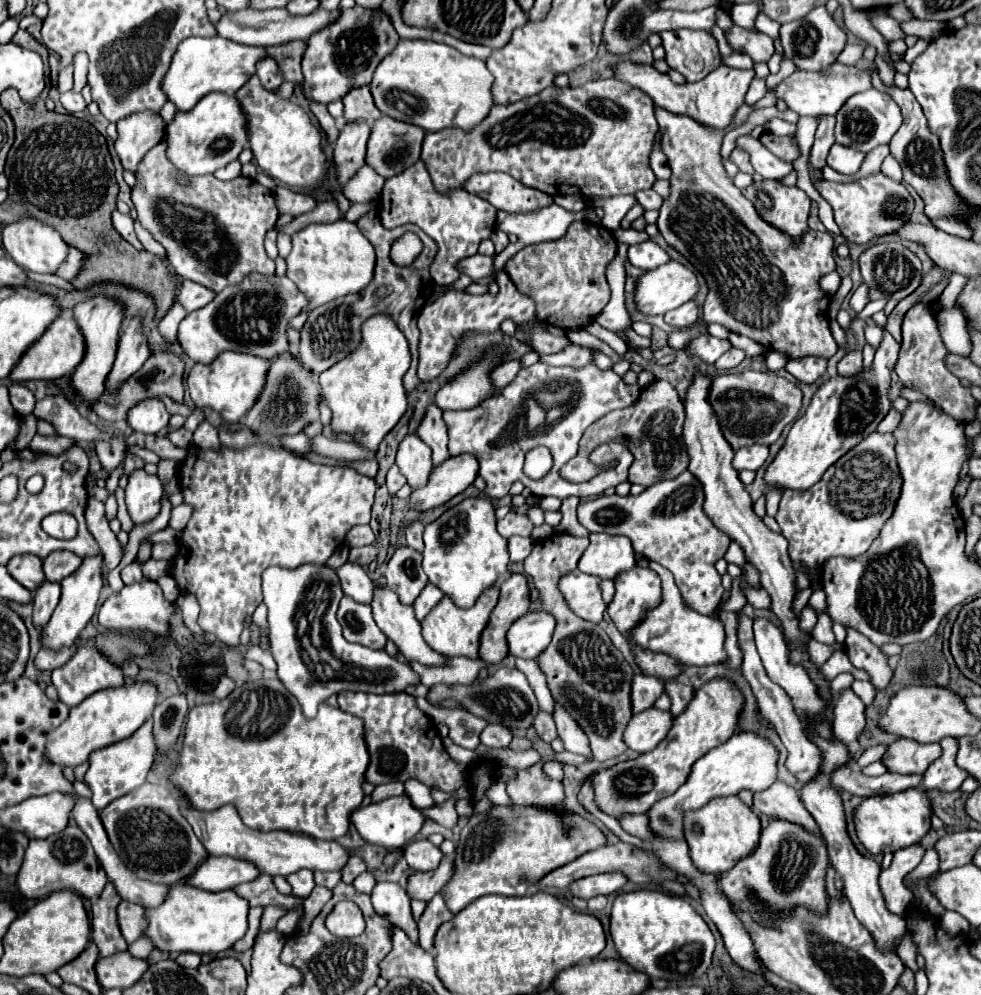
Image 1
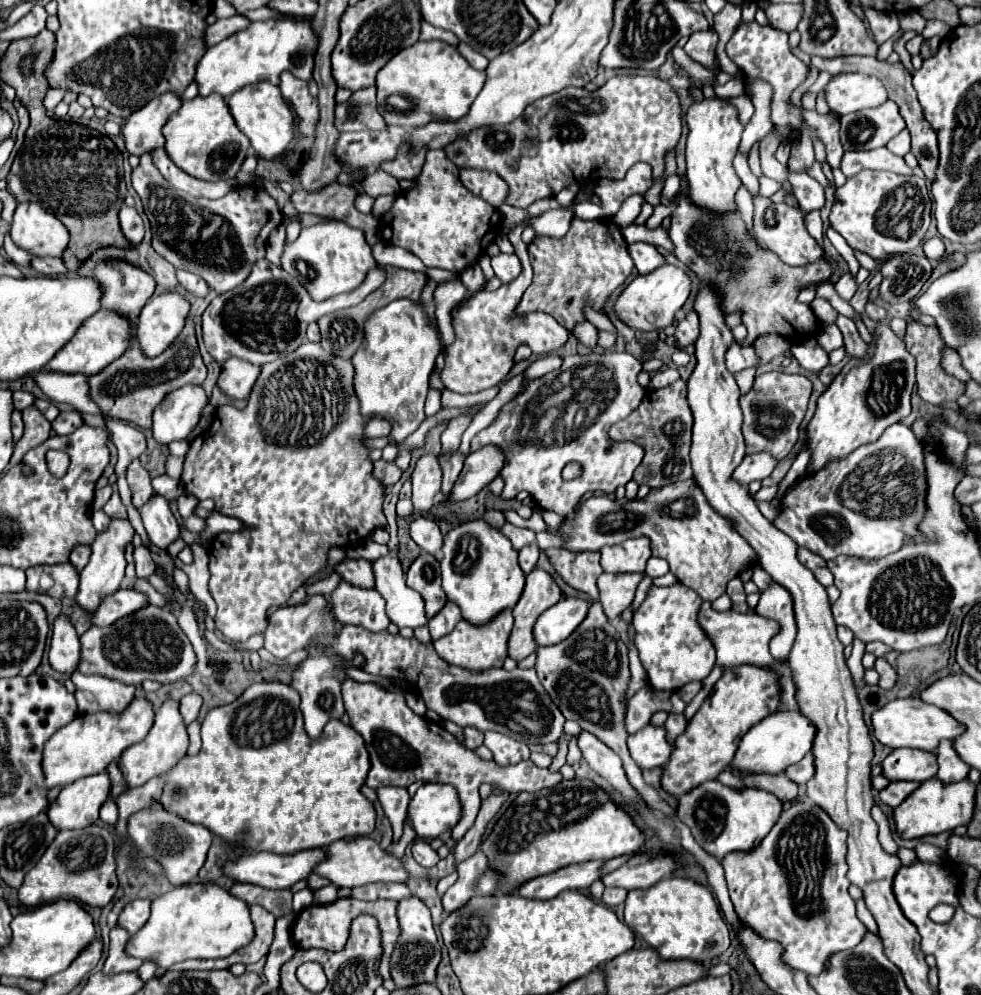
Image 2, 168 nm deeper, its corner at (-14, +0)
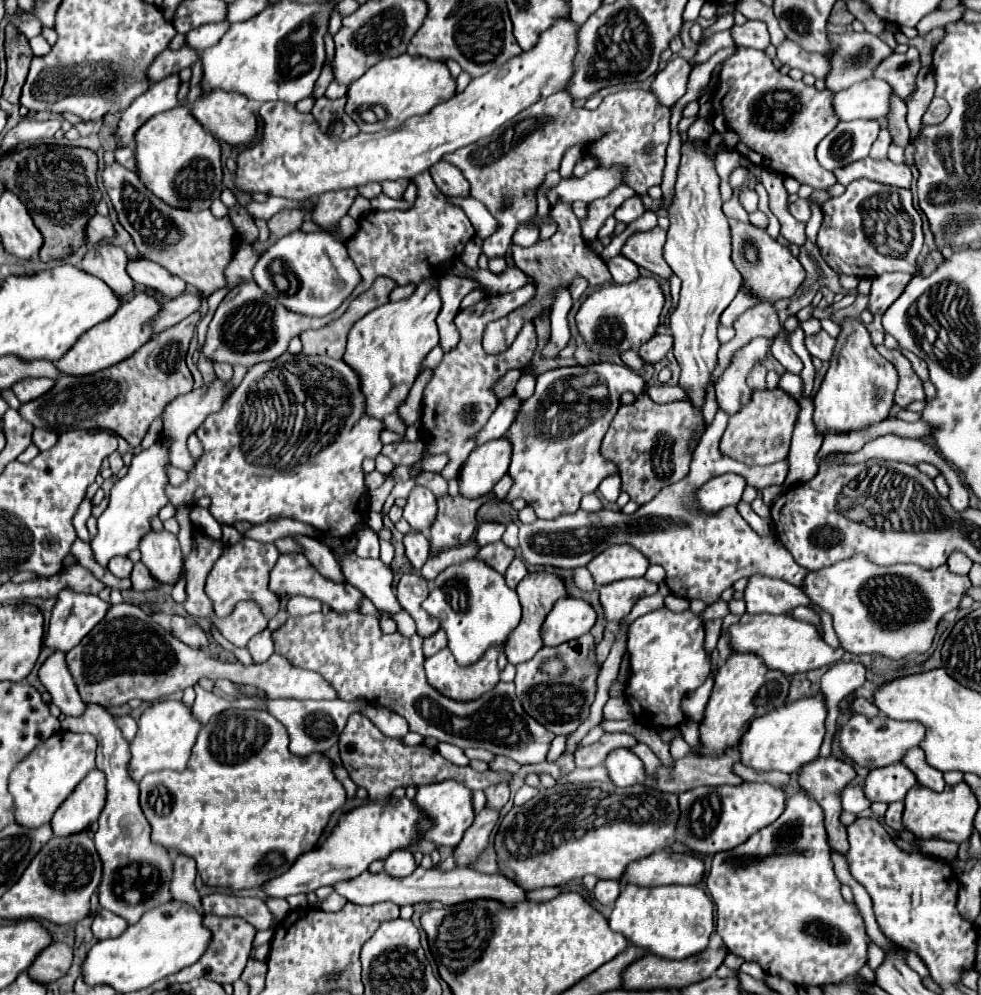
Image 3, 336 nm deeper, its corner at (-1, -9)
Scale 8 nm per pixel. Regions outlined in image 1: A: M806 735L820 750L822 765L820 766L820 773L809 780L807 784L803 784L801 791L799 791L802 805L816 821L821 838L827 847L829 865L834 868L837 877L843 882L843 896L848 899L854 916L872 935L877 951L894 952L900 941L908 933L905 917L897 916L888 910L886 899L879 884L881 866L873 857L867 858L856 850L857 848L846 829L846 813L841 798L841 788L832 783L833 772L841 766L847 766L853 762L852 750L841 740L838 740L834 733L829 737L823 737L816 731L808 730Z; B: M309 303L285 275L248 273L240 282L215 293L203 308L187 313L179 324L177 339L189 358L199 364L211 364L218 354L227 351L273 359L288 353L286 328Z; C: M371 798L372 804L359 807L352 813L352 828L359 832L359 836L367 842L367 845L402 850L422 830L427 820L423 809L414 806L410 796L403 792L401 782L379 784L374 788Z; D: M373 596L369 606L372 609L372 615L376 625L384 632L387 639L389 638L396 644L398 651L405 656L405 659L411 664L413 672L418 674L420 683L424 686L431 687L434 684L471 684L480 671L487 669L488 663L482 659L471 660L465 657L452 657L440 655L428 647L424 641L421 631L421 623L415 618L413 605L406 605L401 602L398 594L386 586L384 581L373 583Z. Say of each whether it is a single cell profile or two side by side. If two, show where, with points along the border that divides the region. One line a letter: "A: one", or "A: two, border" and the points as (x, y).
A: one
B: one
C: two, border (402, 791), (399, 795), (393, 795), (372, 803)
D: two, border (448, 658), (443, 664), (434, 666), (425, 665), (414, 660), (409, 662)

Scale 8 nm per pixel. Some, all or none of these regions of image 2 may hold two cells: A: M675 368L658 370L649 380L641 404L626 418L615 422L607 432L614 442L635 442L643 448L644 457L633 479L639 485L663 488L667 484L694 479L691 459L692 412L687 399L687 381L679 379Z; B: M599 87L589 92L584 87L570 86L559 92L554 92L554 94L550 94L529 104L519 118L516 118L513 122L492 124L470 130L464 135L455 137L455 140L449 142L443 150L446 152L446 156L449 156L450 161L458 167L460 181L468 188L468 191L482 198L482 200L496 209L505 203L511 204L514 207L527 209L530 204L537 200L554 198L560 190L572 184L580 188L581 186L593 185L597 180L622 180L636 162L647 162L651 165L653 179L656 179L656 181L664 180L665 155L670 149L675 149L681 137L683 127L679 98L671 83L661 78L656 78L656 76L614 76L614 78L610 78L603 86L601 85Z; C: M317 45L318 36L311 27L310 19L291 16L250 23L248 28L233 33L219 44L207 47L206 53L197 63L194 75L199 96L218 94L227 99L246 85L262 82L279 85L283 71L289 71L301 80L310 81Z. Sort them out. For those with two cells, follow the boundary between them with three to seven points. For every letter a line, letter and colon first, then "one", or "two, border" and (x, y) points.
A: two, border (678, 379), (676, 378), (667, 385), (656, 389), (647, 389)
B: two, border (459, 169), (472, 167), (495, 171), (509, 188), (505, 202)
C: one

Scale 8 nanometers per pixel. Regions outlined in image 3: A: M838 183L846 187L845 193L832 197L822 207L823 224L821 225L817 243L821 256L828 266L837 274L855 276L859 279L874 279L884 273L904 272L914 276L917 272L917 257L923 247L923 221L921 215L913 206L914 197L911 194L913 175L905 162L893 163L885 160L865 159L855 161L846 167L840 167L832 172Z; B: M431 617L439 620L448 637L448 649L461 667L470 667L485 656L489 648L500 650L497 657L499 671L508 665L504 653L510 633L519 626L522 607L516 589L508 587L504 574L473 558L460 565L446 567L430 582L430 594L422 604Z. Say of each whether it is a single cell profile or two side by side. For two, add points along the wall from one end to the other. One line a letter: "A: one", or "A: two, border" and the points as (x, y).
A: two, border (846, 187), (857, 178), (868, 178), (908, 190)
B: one

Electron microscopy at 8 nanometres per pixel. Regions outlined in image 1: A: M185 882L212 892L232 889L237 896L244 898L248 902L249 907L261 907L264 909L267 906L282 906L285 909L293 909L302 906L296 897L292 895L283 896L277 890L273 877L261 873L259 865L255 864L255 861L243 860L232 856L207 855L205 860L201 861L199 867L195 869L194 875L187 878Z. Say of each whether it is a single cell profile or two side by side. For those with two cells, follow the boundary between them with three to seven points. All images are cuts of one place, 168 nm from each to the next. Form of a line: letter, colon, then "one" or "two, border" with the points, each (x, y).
A: two, border (261, 873), (256, 879), (242, 882), (230, 888)

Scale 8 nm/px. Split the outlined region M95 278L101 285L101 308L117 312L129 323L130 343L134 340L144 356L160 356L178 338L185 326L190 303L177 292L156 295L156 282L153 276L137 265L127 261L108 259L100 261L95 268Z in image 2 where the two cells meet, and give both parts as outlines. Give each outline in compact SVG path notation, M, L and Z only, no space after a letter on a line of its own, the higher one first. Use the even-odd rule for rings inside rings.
M108 259L107 261L100 261L95 268L95 278L99 285L101 285L102 297L100 300L101 308L109 309L117 312L120 316L125 317L129 323L129 338L130 343L134 340L135 328L142 309L153 295L156 294L156 282L153 276L146 273L137 265L132 265L127 261L117 259Z
M177 292L153 295L139 316L134 341L144 356L160 356L185 326L190 303Z

